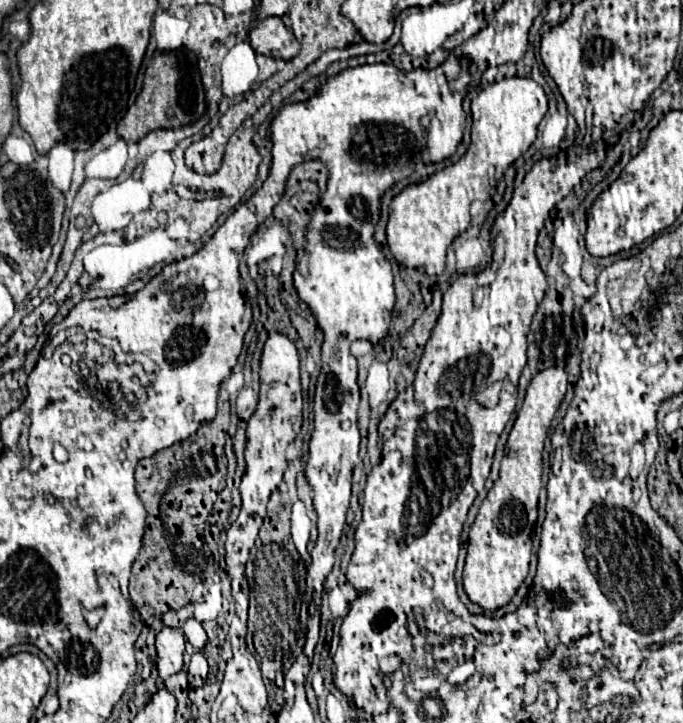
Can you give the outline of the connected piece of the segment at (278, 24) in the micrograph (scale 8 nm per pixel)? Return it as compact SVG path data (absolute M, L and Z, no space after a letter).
M278 16L264 18L254 28L250 28L248 40L258 54L272 58L292 60L300 52L300 44L294 38L292 30L286 28Z

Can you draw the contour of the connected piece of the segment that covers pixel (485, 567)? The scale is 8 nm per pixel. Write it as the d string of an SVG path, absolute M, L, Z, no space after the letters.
M546 368L532 378L506 442L500 478L494 482L470 528L463 587L470 602L484 610L496 610L508 604L528 574L532 554L530 534L538 516L538 492L542 486L542 448L550 422L566 394L566 384L568 376L562 368Z

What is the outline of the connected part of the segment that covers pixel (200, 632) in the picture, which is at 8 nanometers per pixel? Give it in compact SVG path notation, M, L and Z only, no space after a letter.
M194 618L186 620L186 624L184 624L182 630L184 630L184 634L186 634L186 640L188 640L192 646L204 648L204 644L206 644L206 632L204 632L204 628L202 628L202 624L200 624L198 620L194 620Z

